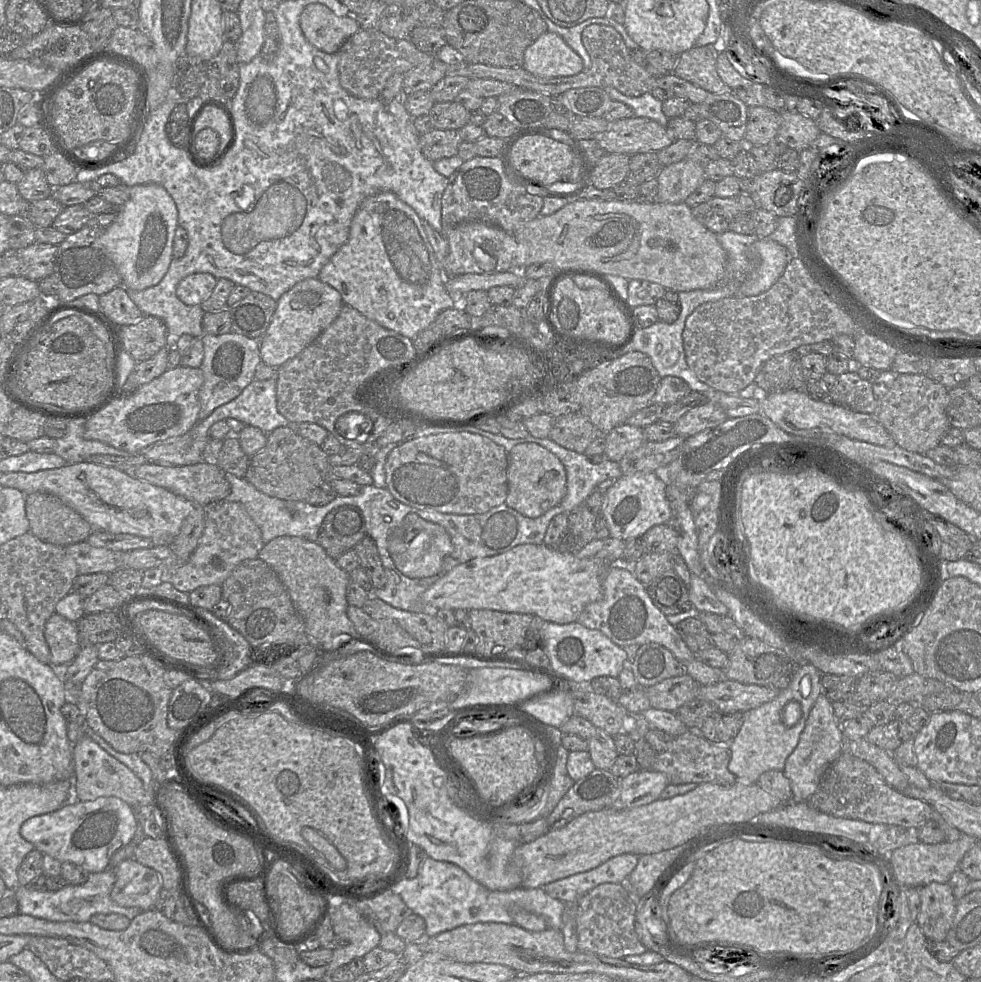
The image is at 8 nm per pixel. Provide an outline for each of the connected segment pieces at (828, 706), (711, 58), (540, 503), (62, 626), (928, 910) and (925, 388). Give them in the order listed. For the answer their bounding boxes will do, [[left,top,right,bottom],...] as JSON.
[[783,693,842,803],[670,44,731,94],[505,442,566,518],[44,612,80,669],[918,882,956,942],[873,374,951,454]]

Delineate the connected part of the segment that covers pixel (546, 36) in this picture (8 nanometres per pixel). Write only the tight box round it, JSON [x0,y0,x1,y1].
[522,31,583,77]

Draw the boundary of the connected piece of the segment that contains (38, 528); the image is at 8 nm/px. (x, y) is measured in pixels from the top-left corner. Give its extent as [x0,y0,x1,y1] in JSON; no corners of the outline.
[25,494,92,546]

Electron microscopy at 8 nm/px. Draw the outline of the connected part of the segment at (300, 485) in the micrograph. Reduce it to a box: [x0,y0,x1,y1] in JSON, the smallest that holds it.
[245,426,331,501]

